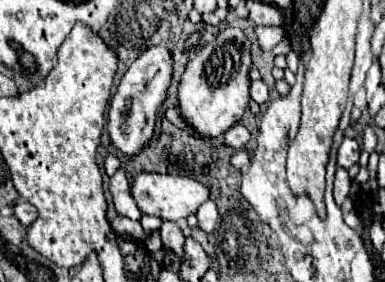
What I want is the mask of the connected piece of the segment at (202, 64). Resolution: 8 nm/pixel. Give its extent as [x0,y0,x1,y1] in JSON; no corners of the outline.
[179,28,251,138]

